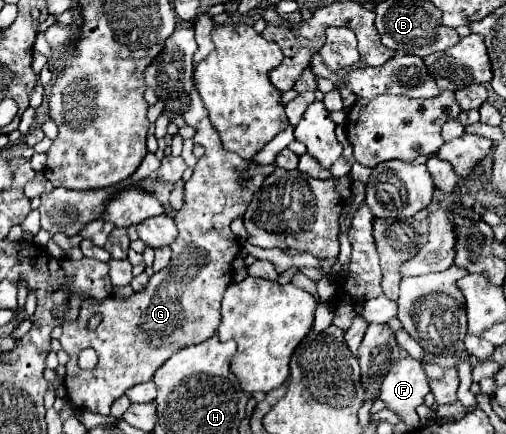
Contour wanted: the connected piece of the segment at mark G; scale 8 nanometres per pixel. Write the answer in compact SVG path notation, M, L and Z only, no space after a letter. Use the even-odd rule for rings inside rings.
M196 82L190 90L190 106L182 118L196 130L194 144L204 148L204 156L196 162L192 178L184 184L184 206L174 216L180 234L170 246L172 260L168 268L156 272L148 286L130 298L110 296L100 304L94 300L82 302L80 316L74 322L62 324L64 334L60 336L60 342L62 350L70 356L64 384L68 398L76 408L108 414L108 408L116 398L128 388L148 382L176 350L204 342L218 330L220 302L232 282L232 262L240 252L240 244L232 234L230 224L234 218L244 216L252 194L276 166L262 166L222 148L218 132L210 124L208 110L196 90ZM242 174L250 176L244 186L240 186ZM94 314L100 314L102 322L96 330L88 330L88 320ZM84 348L94 348L100 358L94 370L82 370L78 366L78 354Z

